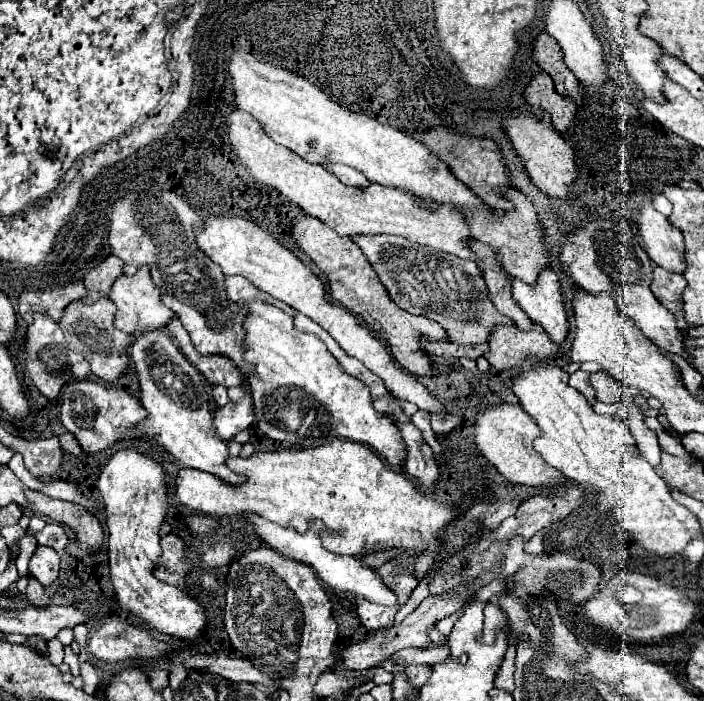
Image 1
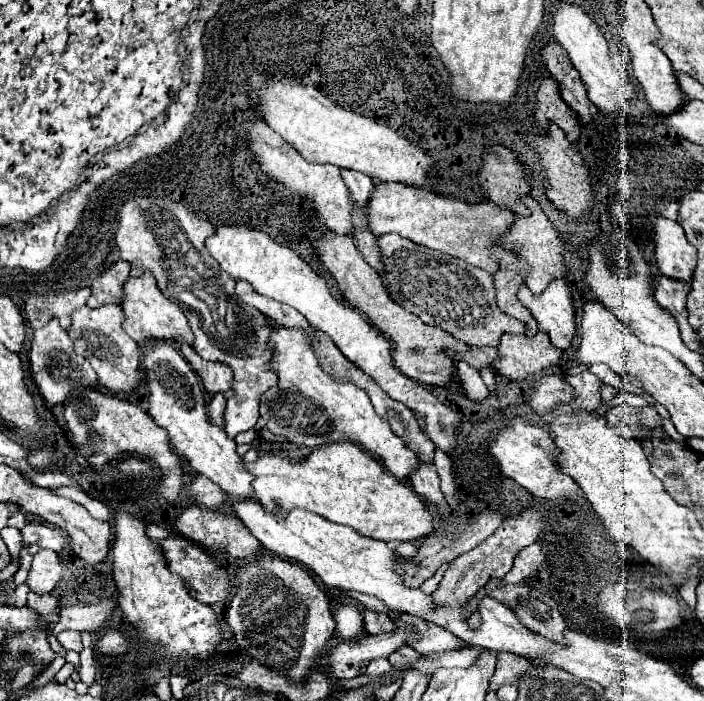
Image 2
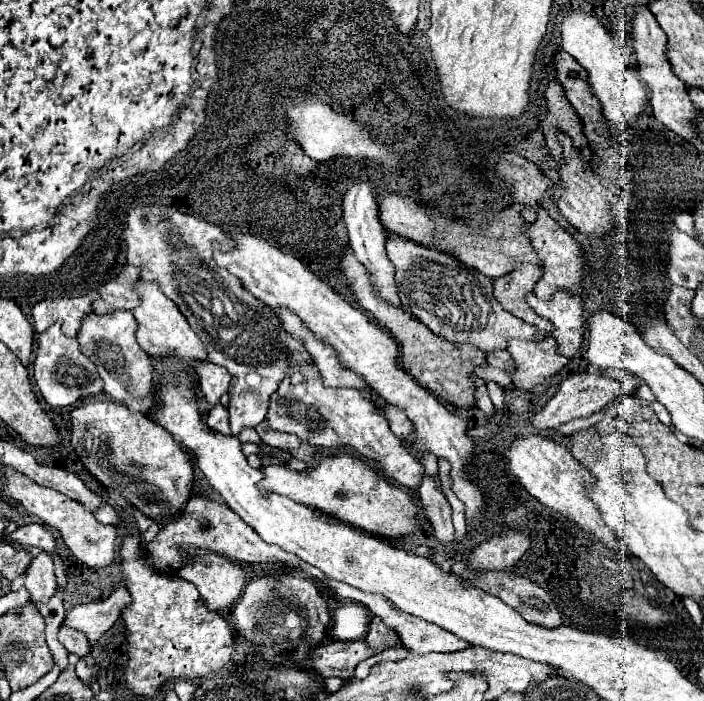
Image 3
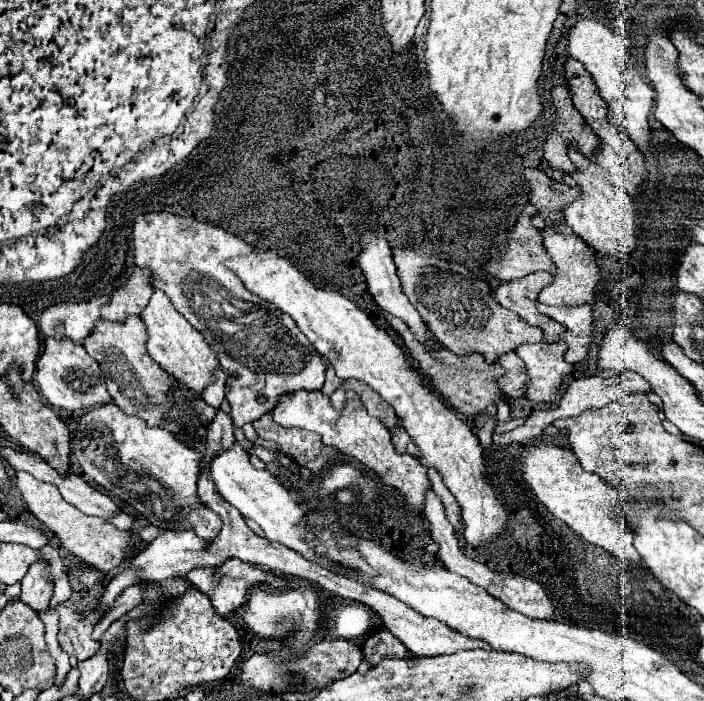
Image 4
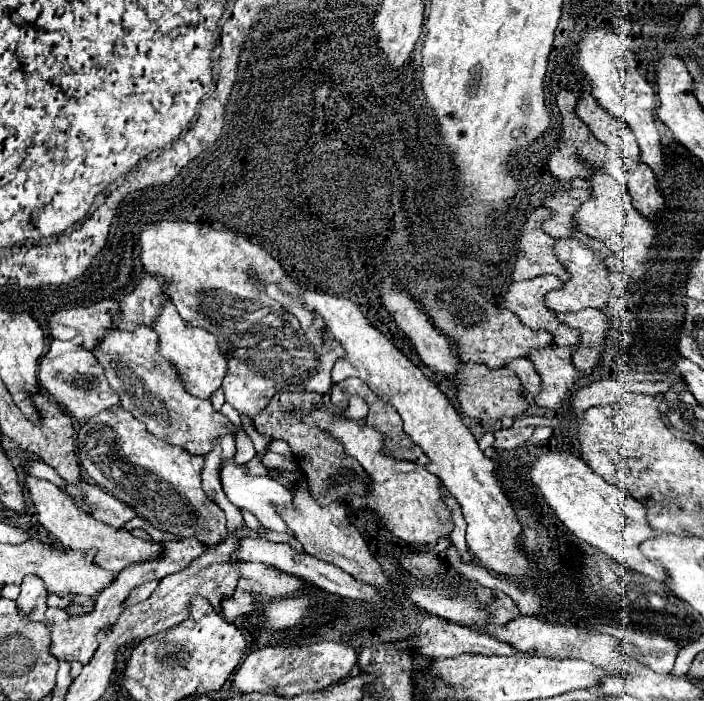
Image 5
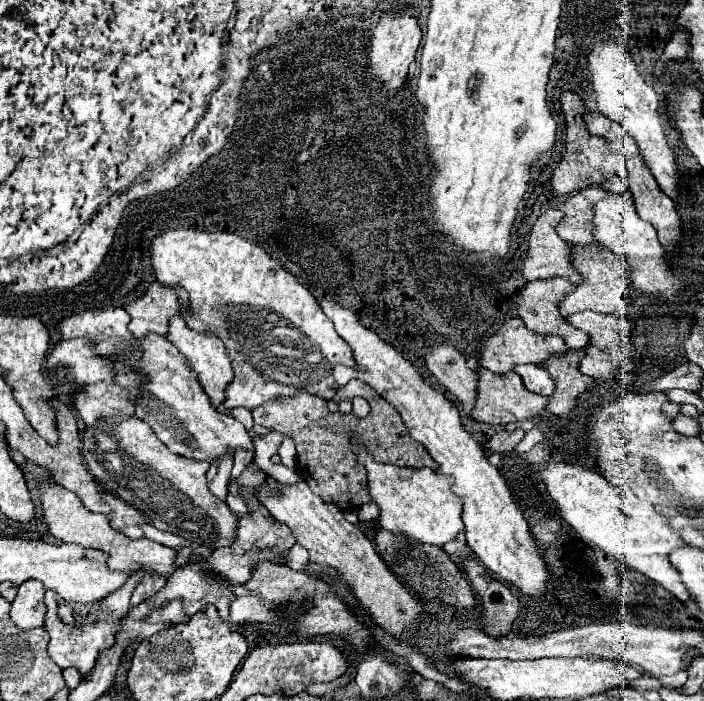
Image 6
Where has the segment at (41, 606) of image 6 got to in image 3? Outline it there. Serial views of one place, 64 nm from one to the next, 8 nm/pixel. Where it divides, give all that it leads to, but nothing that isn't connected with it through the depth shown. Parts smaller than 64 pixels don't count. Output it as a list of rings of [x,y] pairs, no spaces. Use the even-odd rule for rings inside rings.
[[[40,552],[36,558],[32,558],[26,572],[24,586],[28,588],[32,602],[46,602],[54,594],[58,582],[54,574],[52,554]]]

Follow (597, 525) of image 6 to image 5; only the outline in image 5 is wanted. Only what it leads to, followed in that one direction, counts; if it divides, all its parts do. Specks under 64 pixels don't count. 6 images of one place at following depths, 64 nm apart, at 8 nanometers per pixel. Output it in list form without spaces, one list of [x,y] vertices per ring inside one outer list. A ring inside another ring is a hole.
[[[538,452],[530,470],[530,478],[540,490],[542,498],[554,510],[556,518],[564,522],[574,536],[592,544],[604,554],[628,564],[640,574],[652,576],[660,582],[666,580],[660,564],[650,562],[638,550],[640,542],[654,536],[654,530],[648,526],[646,506],[634,500],[624,488],[608,484],[602,476],[594,474],[580,456],[566,452]]]

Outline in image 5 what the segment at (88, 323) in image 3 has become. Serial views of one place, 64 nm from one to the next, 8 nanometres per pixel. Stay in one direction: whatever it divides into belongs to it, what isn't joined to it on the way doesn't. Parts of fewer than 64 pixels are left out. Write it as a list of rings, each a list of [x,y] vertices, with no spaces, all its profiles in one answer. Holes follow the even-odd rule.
[[[138,324],[136,330],[112,328],[94,346],[92,354],[100,360],[110,388],[120,396],[124,410],[132,412],[140,422],[148,426],[148,432],[166,438],[170,444],[182,446],[192,454],[208,454],[210,442],[224,432],[234,434],[234,426],[228,418],[212,408],[208,400],[190,396],[178,382],[176,370],[156,352],[158,336],[152,328]]]

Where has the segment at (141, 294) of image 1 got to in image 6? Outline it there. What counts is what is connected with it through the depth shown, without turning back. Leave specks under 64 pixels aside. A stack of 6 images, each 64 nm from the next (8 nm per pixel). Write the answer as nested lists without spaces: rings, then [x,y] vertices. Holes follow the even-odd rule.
[[[172,316],[172,320],[168,320],[166,338],[188,360],[192,372],[196,372],[196,378],[200,380],[200,386],[208,394],[212,406],[218,406],[220,402],[224,402],[224,388],[234,378],[234,372],[232,372],[232,364],[230,364],[230,358],[228,358],[228,352],[224,348],[222,340],[218,340],[216,336],[206,334],[206,332],[194,332],[194,330],[190,330],[180,316]]]

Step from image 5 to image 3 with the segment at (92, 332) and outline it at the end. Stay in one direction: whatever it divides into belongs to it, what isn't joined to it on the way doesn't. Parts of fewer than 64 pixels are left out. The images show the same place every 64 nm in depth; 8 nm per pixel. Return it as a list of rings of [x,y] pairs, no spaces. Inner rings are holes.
[[[96,292],[76,296],[76,298],[54,298],[54,300],[42,300],[32,306],[32,324],[36,332],[44,332],[54,322],[62,320],[62,330],[66,336],[74,338],[80,320],[84,314],[88,314],[92,308],[92,300],[96,298]]]

